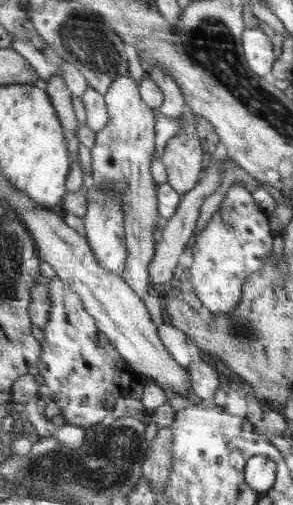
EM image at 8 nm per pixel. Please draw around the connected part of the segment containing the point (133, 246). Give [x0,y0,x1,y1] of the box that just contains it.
[92,72,164,298]

